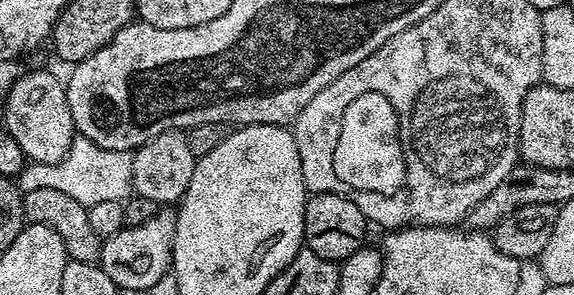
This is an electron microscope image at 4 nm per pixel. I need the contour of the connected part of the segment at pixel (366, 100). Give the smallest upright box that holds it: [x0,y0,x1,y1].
[330,89,410,199]

